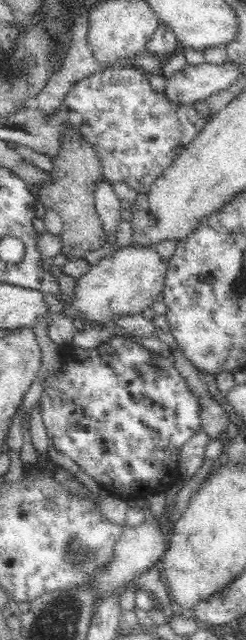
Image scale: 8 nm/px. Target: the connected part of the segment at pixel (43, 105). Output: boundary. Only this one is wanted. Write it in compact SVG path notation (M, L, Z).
M78 17L72 29L72 47L68 49L63 64L48 80L46 89L42 89L42 93L38 93L38 97L34 100L35 107L40 109L44 116L51 117L60 108L66 94L70 91L70 86L78 79L84 79L102 70L102 66L92 56L87 33L88 17Z

